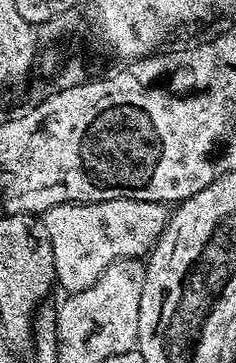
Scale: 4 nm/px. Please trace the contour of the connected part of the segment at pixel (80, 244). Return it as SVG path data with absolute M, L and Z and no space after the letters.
M116 199L115 201L99 201L98 203L64 203L63 205L55 205L50 211L46 211L43 216L45 232L51 241L51 253L55 257L55 273L57 274L56 282L62 287L62 292L72 293L87 289L99 276L106 271L113 263L122 261L137 261L148 256L153 247L157 244L158 237L163 233L165 223L168 222L170 212L164 203L152 203L151 201L135 201L134 199Z

